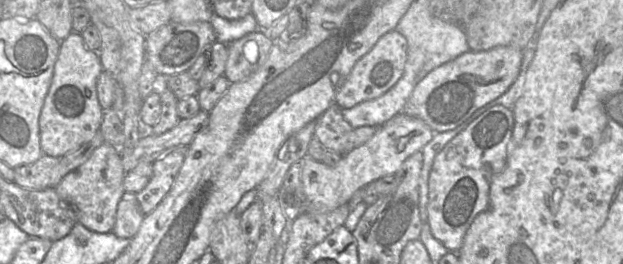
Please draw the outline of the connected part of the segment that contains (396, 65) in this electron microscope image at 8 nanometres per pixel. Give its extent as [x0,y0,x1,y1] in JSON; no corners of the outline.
[334,30,407,109]

